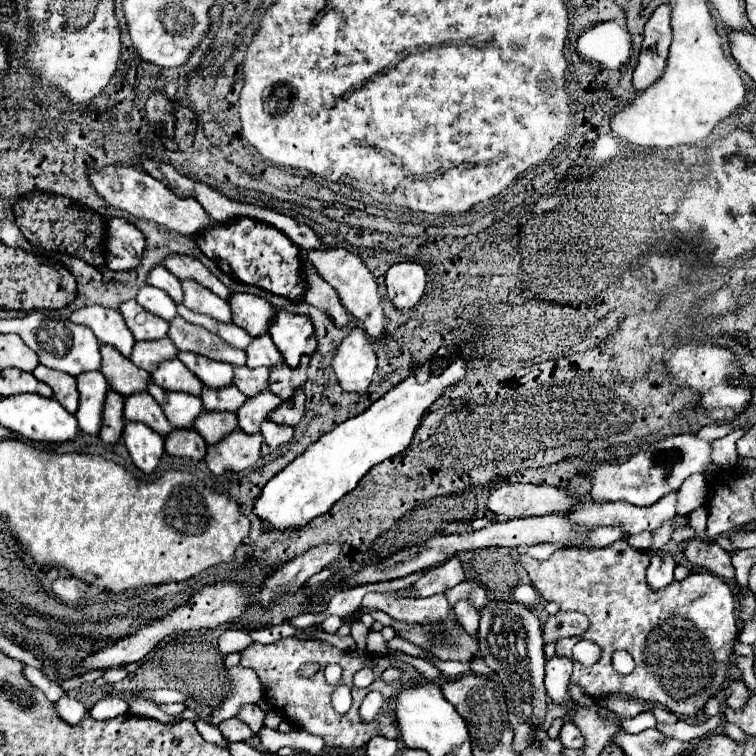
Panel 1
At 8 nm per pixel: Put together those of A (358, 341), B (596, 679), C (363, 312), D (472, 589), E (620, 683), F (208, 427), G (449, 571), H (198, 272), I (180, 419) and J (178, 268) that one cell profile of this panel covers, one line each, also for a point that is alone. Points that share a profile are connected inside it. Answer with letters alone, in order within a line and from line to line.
A
B E
C
D
F
G
H J
I

